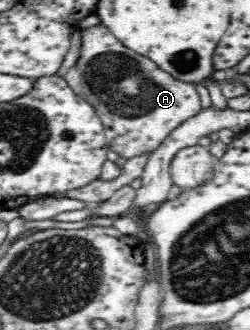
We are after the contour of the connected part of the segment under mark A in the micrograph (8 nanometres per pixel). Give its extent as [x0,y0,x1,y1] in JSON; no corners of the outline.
[64,23,201,160]

